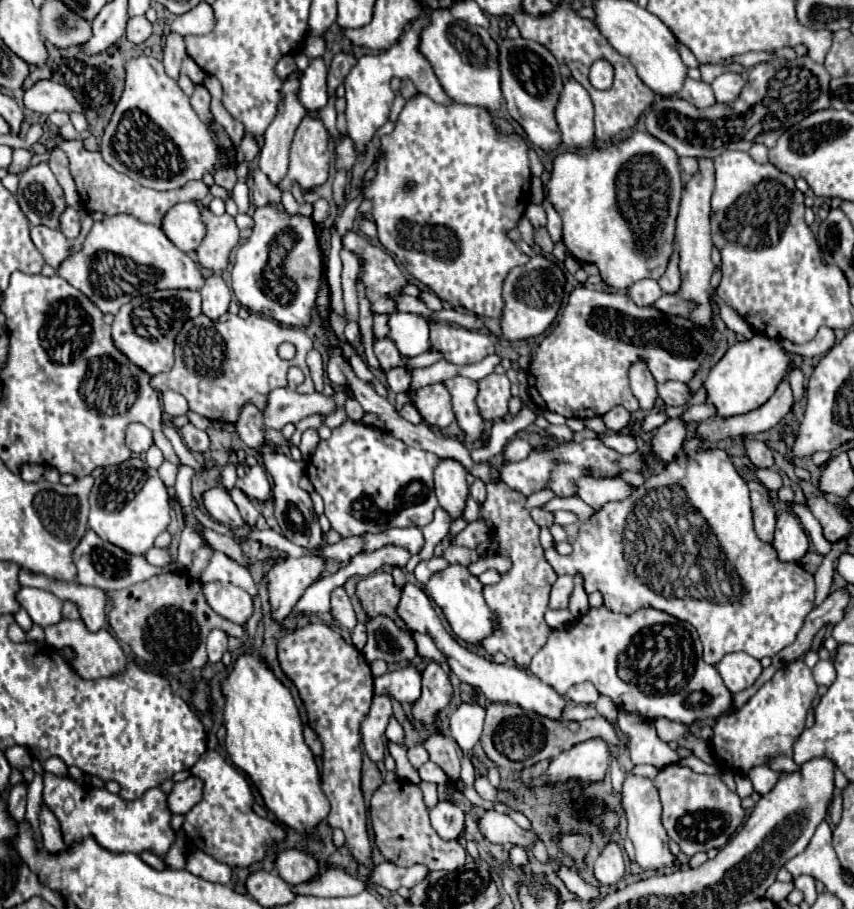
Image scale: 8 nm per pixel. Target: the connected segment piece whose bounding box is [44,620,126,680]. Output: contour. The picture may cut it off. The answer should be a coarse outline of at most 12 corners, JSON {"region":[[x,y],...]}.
{"region":[[82,620],[44,628],[46,644],[76,652],[82,678],[114,676],[126,664],[120,644],[104,628]]}

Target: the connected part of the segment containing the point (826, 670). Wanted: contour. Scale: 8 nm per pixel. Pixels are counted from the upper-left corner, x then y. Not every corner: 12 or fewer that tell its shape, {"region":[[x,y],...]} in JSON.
{"region":[[818,660],[812,668],[816,684],[836,680],[832,660]]}

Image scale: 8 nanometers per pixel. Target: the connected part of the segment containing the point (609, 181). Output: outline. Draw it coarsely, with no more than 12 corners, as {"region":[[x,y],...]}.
{"region":[[646,132],[558,154],[562,242],[608,286],[658,280],[678,154]]}

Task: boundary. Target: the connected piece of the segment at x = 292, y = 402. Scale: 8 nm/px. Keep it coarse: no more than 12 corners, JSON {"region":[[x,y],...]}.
{"region":[[276,388],[264,408],[266,428],[306,416],[328,416],[344,406],[348,392],[336,388],[332,396],[298,394]]}

